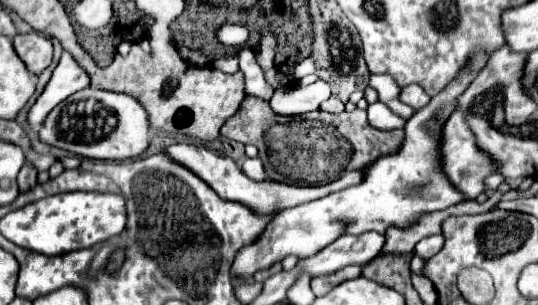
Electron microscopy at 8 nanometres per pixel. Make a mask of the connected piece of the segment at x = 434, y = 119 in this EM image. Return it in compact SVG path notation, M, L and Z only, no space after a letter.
M477 55L471 63L473 69L465 69L461 77L453 81L443 93L435 95L427 107L415 111L415 115L405 125L405 141L401 149L395 155L379 157L377 161L373 161L361 185L331 193L313 203L303 203L279 211L269 221L269 227L265 227L259 241L253 241L251 245L239 249L231 265L231 279L249 281L257 271L269 269L271 265L283 261L285 257L289 255L309 257L345 233L351 235L359 235L365 231L385 233L387 227L409 227L423 213L445 209L449 205L463 201L465 197L461 197L459 191L455 191L453 185L449 185L449 181L441 173L437 143L441 139L443 123L457 107L457 97L477 77L477 73L485 67L485 63L487 57Z

